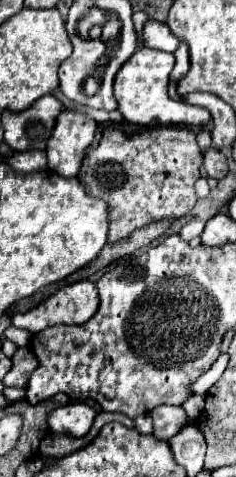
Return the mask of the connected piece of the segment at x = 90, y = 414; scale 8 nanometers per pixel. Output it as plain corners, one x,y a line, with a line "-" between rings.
67,403
57,407
49,413
47,423
49,429
55,433
71,435
71,437
85,437
93,425
97,411
85,403

